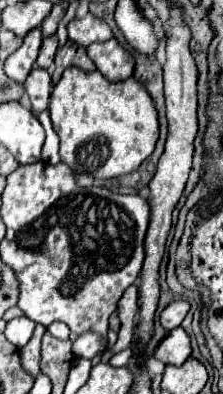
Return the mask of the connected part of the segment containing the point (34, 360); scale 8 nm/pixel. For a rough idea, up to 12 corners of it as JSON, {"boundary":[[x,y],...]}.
{"boundary":[[44,326],[19,352],[22,367],[33,378],[40,373]]}

